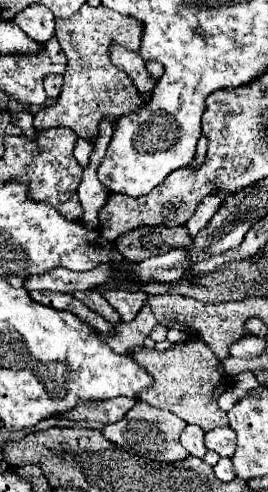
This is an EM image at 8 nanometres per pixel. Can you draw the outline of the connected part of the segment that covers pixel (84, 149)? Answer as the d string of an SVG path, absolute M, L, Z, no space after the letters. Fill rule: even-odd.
M79 138L79 140L77 140L75 158L77 158L77 162L79 162L83 168L89 164L89 154L91 154L91 150L93 150L93 142L89 142L89 140L85 140L85 138Z

